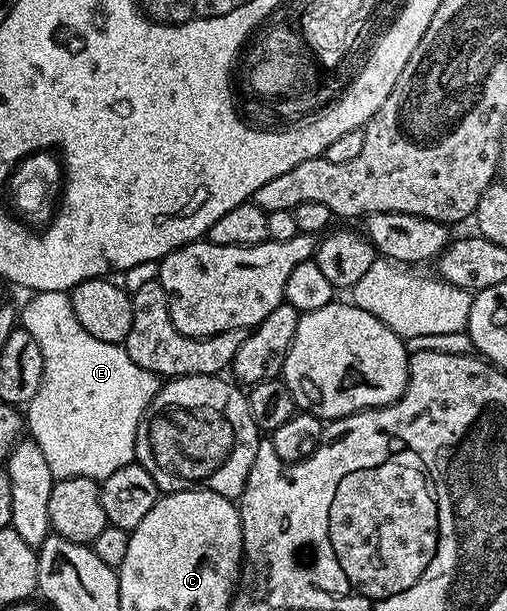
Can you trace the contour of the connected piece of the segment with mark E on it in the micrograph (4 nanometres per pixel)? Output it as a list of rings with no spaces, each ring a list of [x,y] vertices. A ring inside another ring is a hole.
[[[57,290],[31,293],[26,307],[20,310],[20,326],[36,340],[40,356],[44,356],[44,372],[40,388],[24,406],[24,426],[29,437],[40,444],[40,452],[48,463],[55,480],[60,478],[93,478],[112,476],[116,468],[124,468],[135,461],[136,432],[144,412],[158,395],[160,379],[157,374],[140,368],[128,356],[125,345],[105,343],[86,332],[76,320],[69,293]]]

